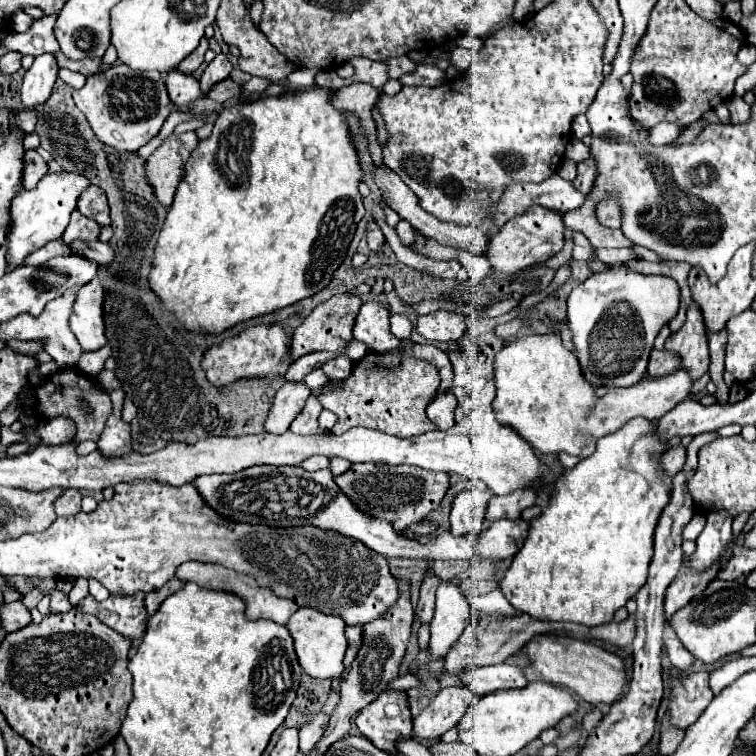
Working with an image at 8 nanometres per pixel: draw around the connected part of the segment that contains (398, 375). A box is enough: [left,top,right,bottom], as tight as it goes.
[322,341,438,437]

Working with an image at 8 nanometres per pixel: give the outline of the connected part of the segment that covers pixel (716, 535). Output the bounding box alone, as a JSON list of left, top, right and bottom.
[688,509,732,569]

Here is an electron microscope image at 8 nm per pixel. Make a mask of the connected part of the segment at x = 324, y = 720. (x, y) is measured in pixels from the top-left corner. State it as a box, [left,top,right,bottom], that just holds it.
[300,711,328,753]

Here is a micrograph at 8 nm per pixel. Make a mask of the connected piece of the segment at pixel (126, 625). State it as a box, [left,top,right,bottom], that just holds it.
[78,593,148,639]

